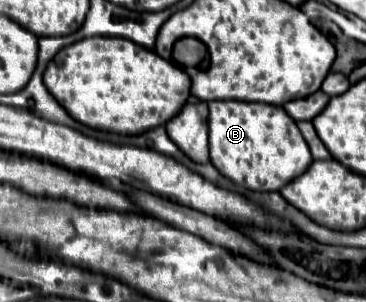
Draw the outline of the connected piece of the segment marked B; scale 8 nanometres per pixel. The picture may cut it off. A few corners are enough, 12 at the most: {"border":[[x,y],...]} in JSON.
{"border":[[209,101],[211,163],[279,191],[311,165],[283,107]]}

